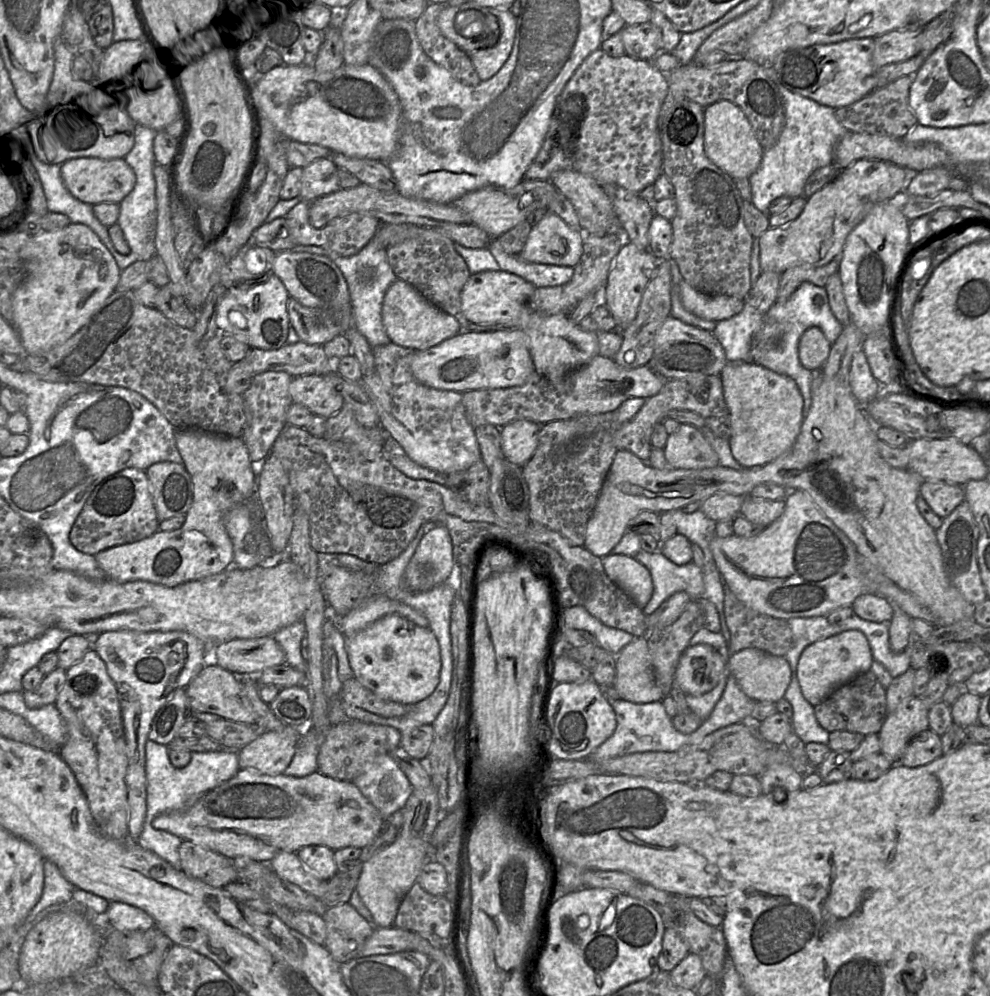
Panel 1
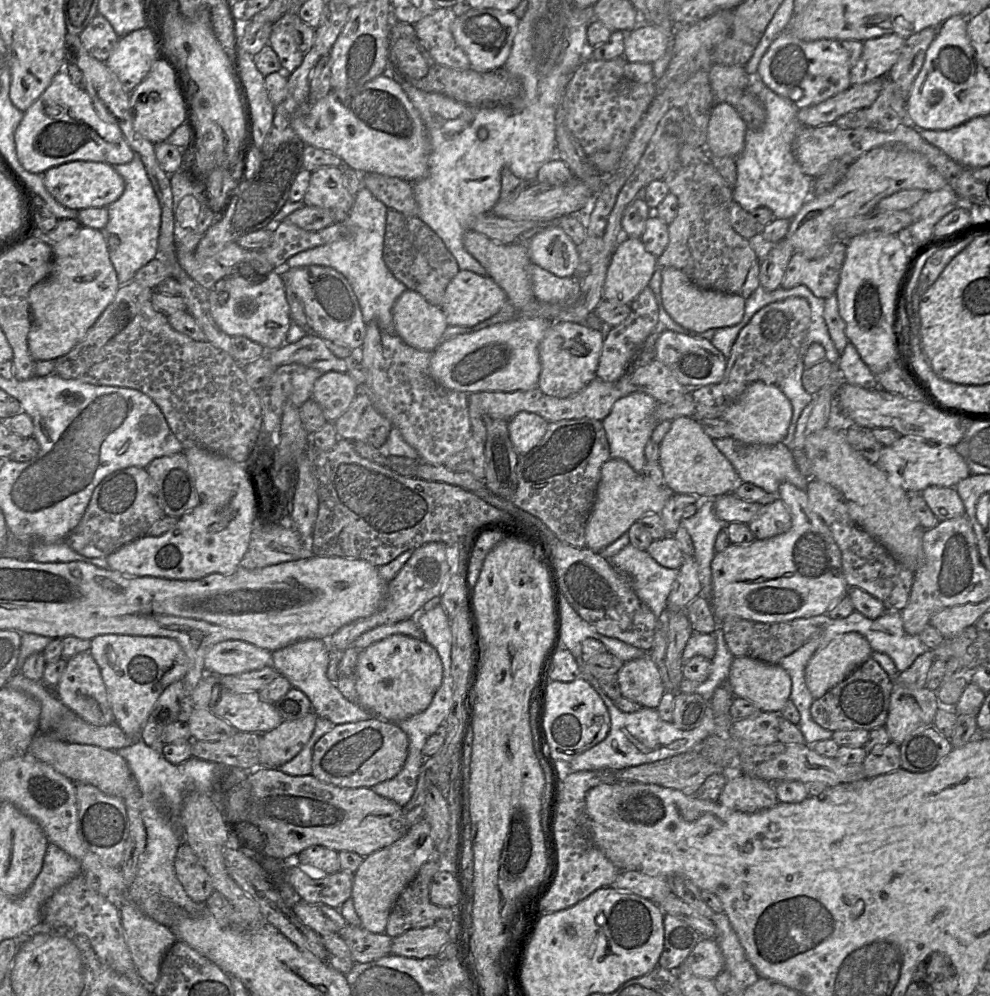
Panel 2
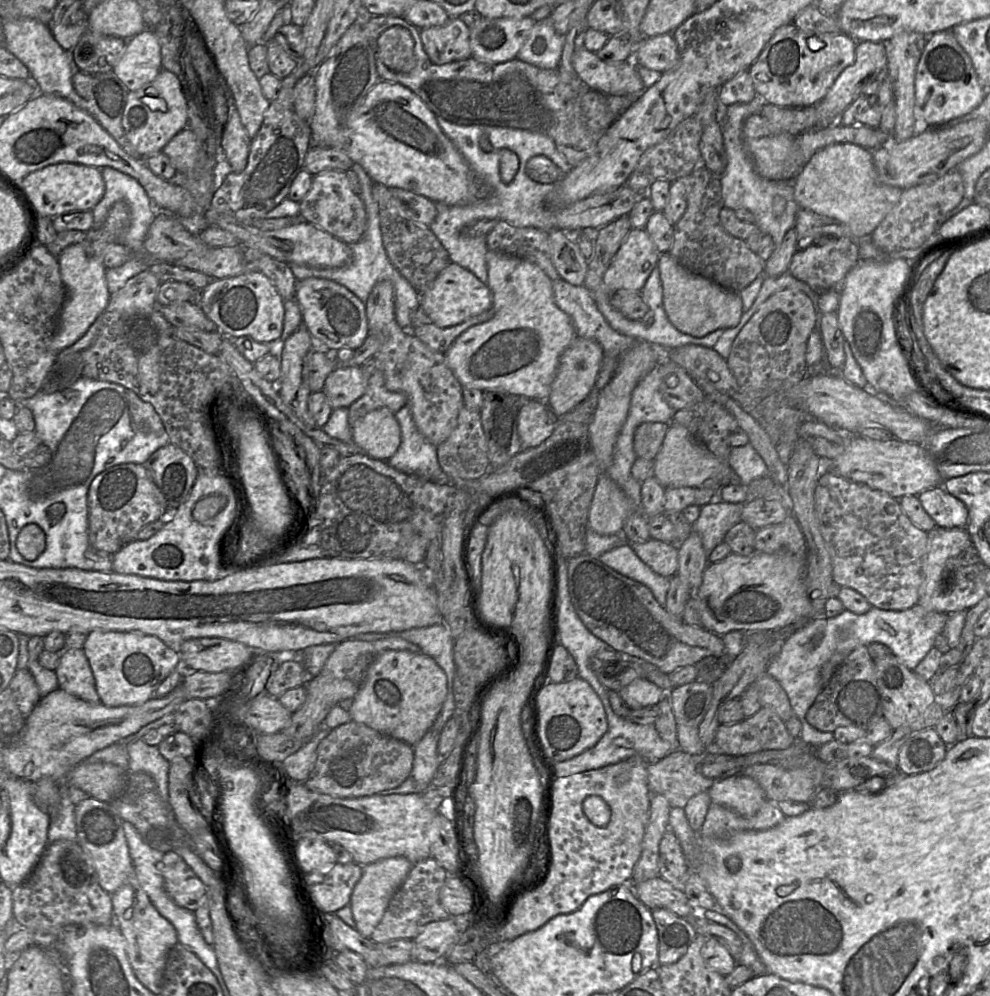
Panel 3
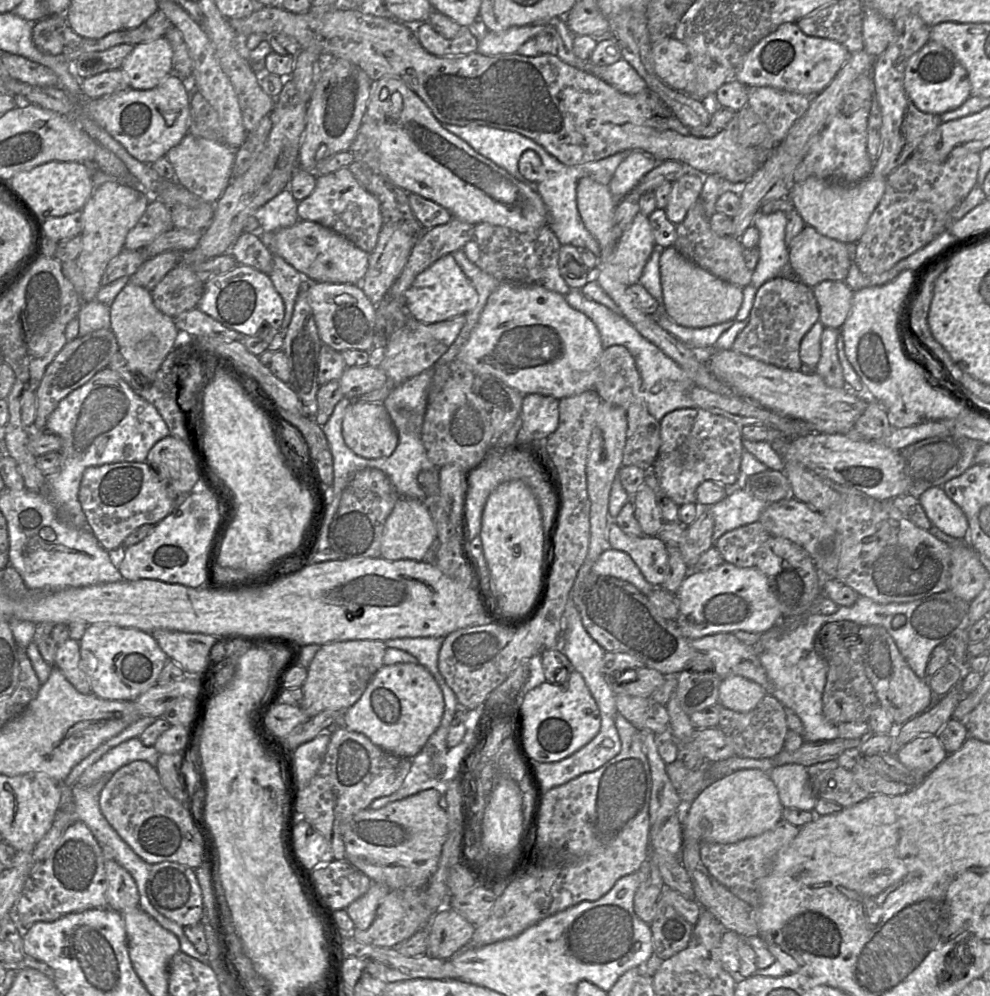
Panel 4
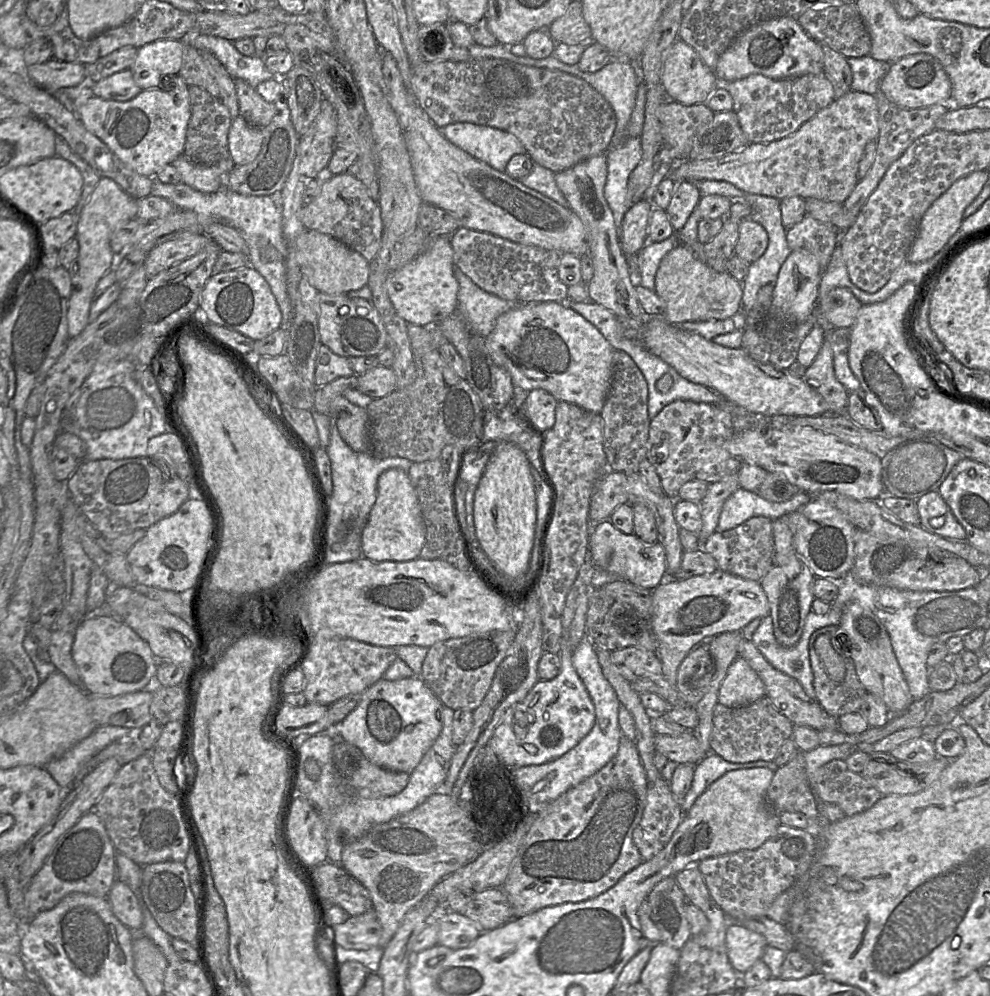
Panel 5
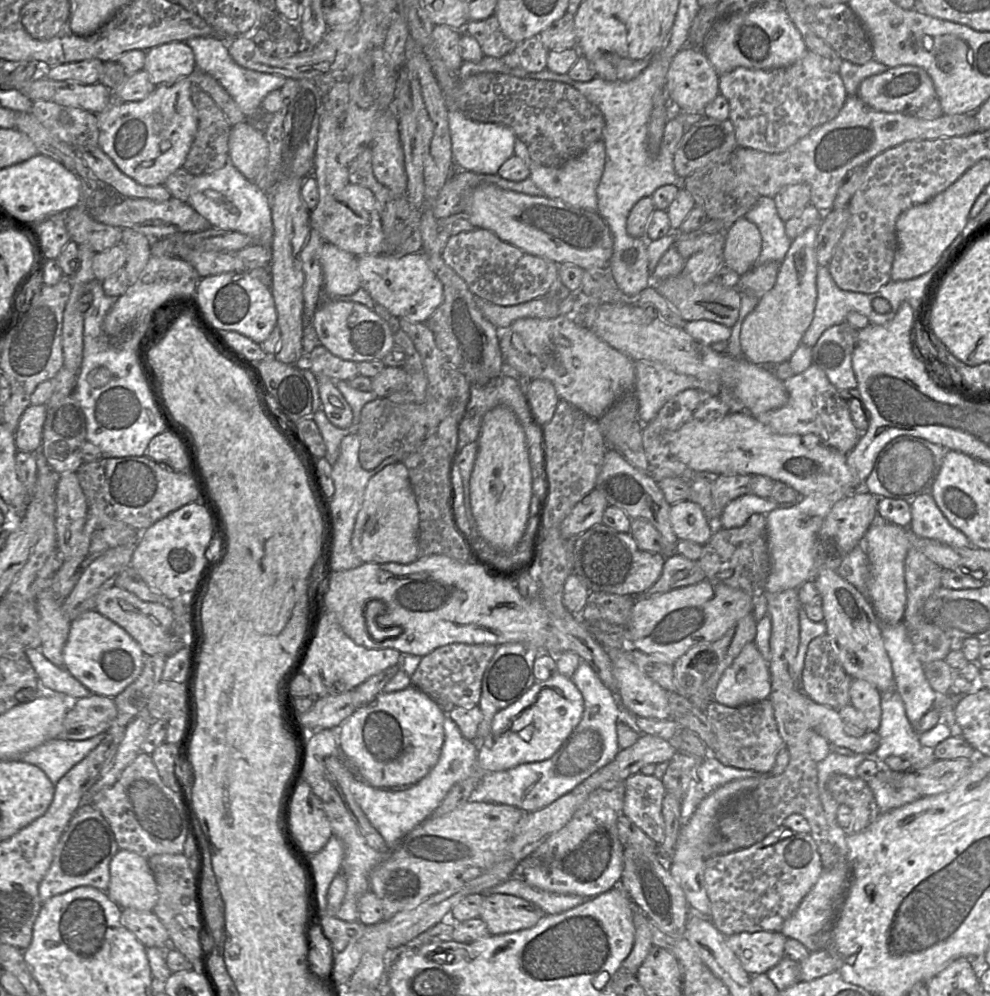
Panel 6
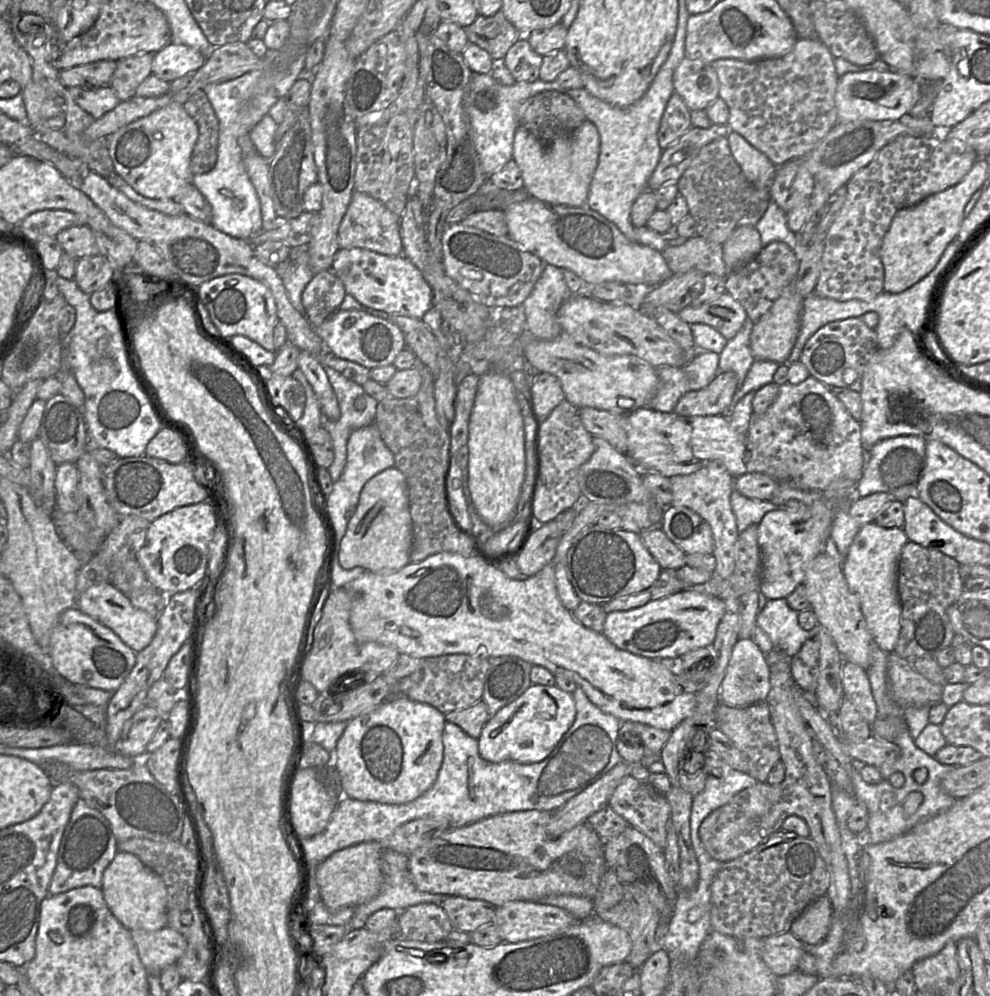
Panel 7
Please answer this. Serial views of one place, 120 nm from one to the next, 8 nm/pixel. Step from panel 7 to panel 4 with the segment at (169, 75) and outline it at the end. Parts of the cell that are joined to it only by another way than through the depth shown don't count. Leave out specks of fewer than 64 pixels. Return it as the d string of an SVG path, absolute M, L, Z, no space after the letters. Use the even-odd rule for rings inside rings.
M165 37L134 46L132 52L124 59L121 70L127 77L129 88L150 90L158 86L172 73L173 50Z

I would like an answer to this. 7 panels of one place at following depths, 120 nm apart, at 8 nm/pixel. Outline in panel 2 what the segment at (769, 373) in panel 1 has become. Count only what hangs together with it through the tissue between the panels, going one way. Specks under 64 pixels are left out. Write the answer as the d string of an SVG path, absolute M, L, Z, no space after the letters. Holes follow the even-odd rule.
M758 381L750 384L725 412L723 419L731 427L731 437L747 444L777 444L786 437L793 408L778 385Z

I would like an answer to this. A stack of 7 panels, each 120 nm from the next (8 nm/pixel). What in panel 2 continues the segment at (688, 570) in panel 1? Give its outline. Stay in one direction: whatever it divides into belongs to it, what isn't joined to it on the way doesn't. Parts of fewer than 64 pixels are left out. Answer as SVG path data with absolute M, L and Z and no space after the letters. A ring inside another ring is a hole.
M631 543L608 560L617 571L627 575L639 599L659 618L667 609L678 569L661 566L647 551Z

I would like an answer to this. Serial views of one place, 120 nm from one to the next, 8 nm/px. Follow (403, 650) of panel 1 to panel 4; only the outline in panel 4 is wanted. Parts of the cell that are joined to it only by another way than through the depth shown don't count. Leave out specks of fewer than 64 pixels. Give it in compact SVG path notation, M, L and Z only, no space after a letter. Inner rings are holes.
M419 663L383 665L360 699L345 711L342 726L364 734L385 751L412 759L440 725L444 707L442 690L424 666Z

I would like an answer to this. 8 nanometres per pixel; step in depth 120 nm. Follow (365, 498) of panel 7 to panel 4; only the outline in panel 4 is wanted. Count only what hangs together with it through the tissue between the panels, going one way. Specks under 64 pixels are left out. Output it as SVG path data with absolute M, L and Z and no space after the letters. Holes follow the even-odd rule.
M401 497L385 522L380 557L388 561L413 560L423 562L424 556L435 538L436 529L428 508L416 499Z

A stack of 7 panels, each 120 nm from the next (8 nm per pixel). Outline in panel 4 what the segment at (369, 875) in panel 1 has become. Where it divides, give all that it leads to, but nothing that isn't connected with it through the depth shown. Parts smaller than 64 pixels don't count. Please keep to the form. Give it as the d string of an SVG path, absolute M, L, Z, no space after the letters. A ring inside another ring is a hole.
M372 882L370 889L345 909L356 929L369 928L381 900L389 891L390 889L386 885Z

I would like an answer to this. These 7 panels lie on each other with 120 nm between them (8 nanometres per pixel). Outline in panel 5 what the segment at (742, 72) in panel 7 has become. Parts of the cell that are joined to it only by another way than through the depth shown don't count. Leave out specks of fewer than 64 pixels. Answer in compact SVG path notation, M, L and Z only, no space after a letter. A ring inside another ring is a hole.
M824 73L786 79L755 74L724 84L733 99L732 110L750 144L766 144L790 136L836 99L832 82Z

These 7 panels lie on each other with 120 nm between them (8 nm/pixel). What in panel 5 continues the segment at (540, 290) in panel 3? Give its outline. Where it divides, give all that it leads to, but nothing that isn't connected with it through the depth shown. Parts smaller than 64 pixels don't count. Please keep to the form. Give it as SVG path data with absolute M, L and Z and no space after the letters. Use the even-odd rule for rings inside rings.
M555 301L521 304L498 317L486 346L494 362L510 374L514 386L526 392L544 389L558 401L601 413L610 387L614 349L570 306Z

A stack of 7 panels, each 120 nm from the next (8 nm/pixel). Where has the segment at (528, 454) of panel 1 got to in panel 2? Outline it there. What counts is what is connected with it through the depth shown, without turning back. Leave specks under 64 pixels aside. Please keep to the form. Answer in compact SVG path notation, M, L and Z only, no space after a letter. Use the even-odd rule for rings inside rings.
M519 412L509 420L510 440L519 456L538 445L548 424L549 422L541 416L530 412Z

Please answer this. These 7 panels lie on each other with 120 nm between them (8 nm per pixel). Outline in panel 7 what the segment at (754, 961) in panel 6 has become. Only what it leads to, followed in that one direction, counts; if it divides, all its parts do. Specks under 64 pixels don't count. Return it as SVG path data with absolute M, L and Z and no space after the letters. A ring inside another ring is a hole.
M789 931L764 938L761 957L775 975L784 976L798 970L804 952L804 943Z

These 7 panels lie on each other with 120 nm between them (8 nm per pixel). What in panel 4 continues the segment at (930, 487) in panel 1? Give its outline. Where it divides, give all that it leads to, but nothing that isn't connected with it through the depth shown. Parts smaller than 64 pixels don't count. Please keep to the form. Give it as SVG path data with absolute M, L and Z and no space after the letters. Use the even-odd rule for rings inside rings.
M942 487L927 489L920 495L919 502L934 527L957 539L968 540L967 516Z

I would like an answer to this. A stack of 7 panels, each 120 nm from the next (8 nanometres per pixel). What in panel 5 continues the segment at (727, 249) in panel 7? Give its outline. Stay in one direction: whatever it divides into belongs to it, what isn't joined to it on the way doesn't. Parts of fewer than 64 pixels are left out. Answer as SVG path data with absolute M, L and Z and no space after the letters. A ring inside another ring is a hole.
M743 219L739 223L734 255L750 265L764 254L767 246L768 236L760 224L751 219Z

